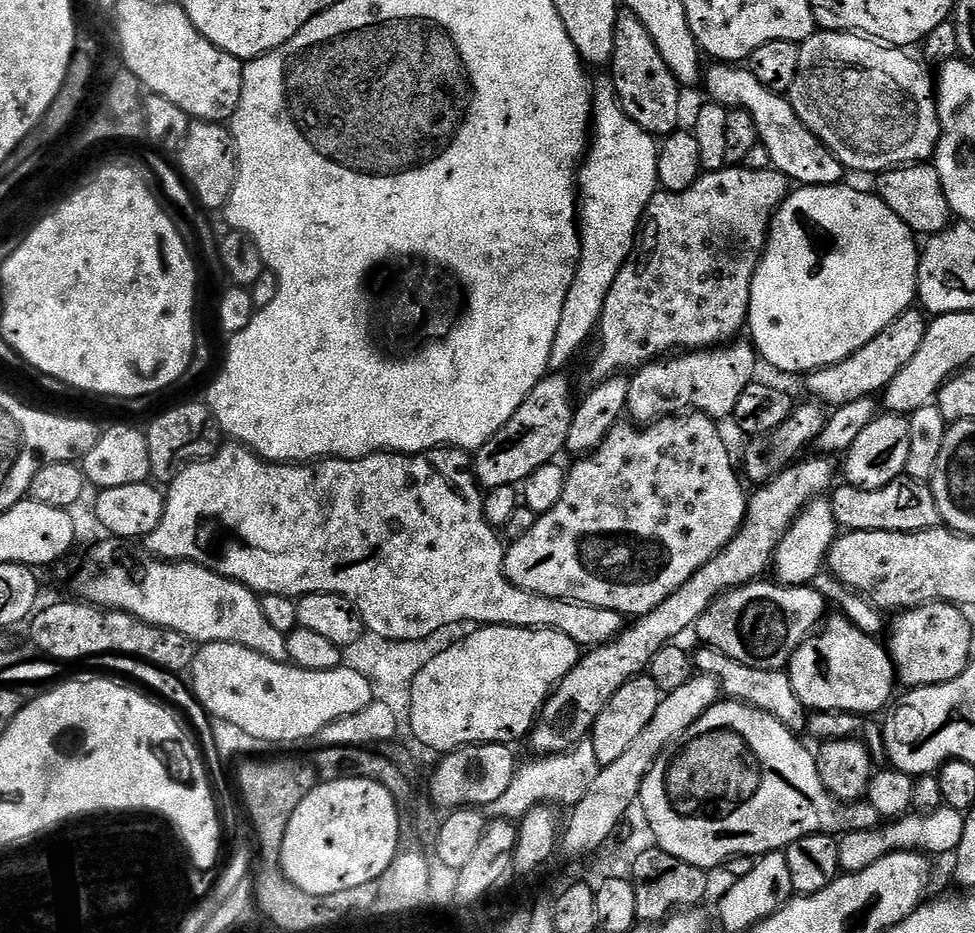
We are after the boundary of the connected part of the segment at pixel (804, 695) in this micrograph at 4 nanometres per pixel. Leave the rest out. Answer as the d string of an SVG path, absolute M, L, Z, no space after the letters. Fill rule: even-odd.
M836 614L830 620L823 625L824 632L822 628L800 645L786 669L805 709L857 714L876 714L872 712L879 708L887 709L893 699L892 684L897 683L896 670L887 647L877 637L855 628L843 614Z

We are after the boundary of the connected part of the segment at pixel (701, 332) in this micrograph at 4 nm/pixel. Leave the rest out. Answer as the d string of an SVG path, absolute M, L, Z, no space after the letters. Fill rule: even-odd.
M725 166L717 172L704 172L696 179L694 186L690 186L690 190L657 191L656 197L648 203L648 209L644 211L644 219L636 238L636 246L628 255L628 261L622 266L622 270L618 270L618 278L614 278L614 286L610 286L610 294L606 294L606 302L602 306L598 325L600 345L597 346L596 357L592 360L593 381L599 382L608 379L609 376L641 368L644 364L650 364L657 358L667 357L677 350L707 350L735 341L745 331L748 322L750 294L752 293L752 279L756 268L760 265L760 259L764 257L764 248L768 244L768 234L772 230L776 212L783 206L789 191L788 177L777 172L775 168L750 170L743 166Z

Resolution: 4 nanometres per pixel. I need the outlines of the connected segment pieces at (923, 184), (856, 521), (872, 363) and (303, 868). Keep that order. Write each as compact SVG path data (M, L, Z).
M917 162L899 168L888 168L875 177L875 195L880 197L902 222L917 237L931 238L950 227L954 220L954 213L950 202L946 202L946 190L942 190L942 178L938 174L935 163Z
M901 478L878 490L838 488L831 493L830 501L841 529L850 532L925 532L941 523L938 502L934 502L932 489L925 481Z
M919 307L909 308L901 316L894 318L894 322L890 322L890 326L882 330L882 334L870 338L870 342L862 346L862 350L850 354L850 358L811 373L807 377L808 392L812 395L809 397L815 398L824 406L839 406L883 393L888 384L894 382L898 370L902 370L902 366L906 366L906 362L910 362L910 358L918 354L918 346L922 346L922 338L926 338L929 323L929 317Z
M349 776L347 780L319 784L318 787L310 790L310 794L306 794L306 798L302 798L302 802L298 802L298 810L294 810L290 824L286 826L284 839L280 842L280 871L286 874L286 878L290 882L294 882L294 886L298 886L298 890L306 890L306 894L314 894L315 896L338 894L342 890L354 890L354 886L377 883L391 869L401 848L399 844L399 814L394 798L390 798L390 790L386 790L386 786L365 777Z

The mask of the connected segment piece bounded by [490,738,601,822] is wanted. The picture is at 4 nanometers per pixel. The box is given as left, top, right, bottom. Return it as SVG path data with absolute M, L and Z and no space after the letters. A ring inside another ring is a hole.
M585 738L570 750L559 752L553 756L532 758L529 764L521 763L514 774L514 782L510 782L506 794L498 798L490 806L493 817L509 822L523 820L526 813L541 806L557 806L556 804L576 805L586 795L586 790L593 785L601 770L598 757L594 754L591 739Z

